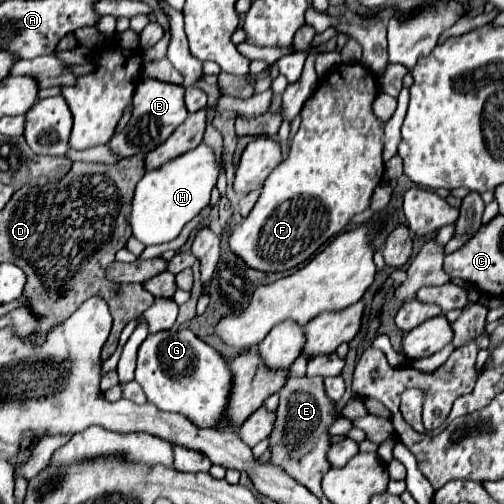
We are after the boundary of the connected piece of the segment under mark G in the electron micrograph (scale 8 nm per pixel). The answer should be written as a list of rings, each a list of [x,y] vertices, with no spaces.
[[[161,330],[149,334],[137,352],[135,380],[141,384],[147,402],[159,410],[183,414],[201,428],[215,426],[223,416],[231,388],[231,372],[223,358],[191,330]]]

